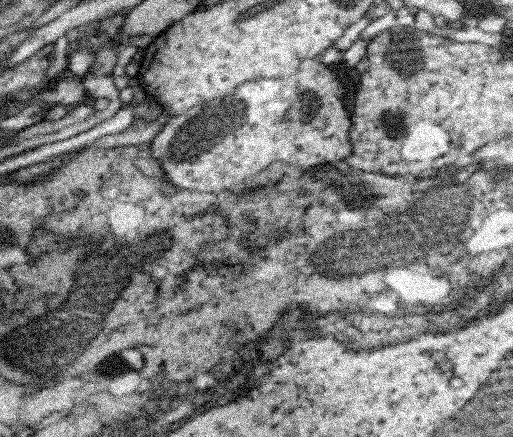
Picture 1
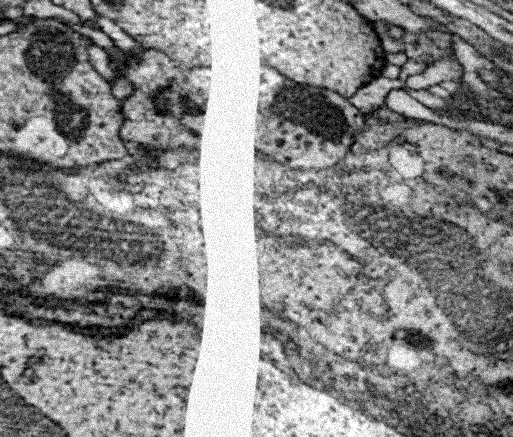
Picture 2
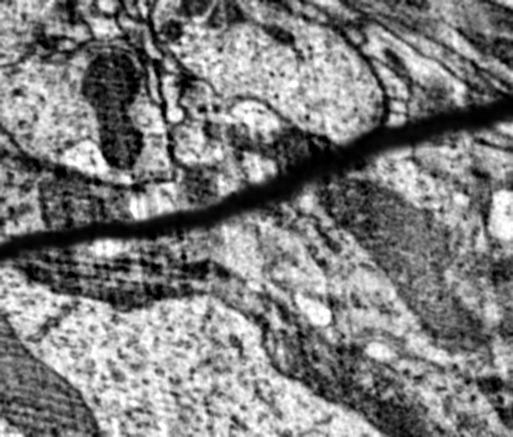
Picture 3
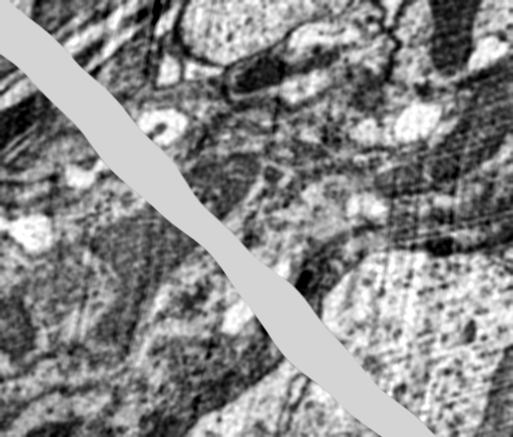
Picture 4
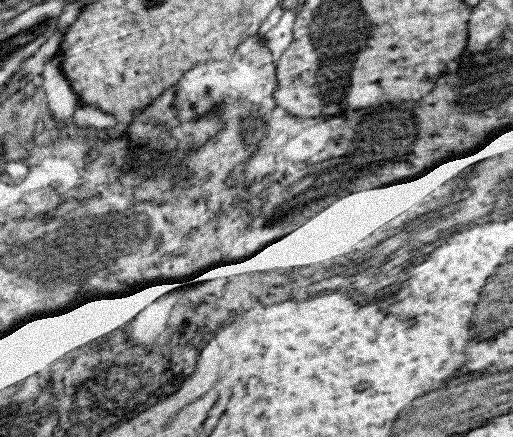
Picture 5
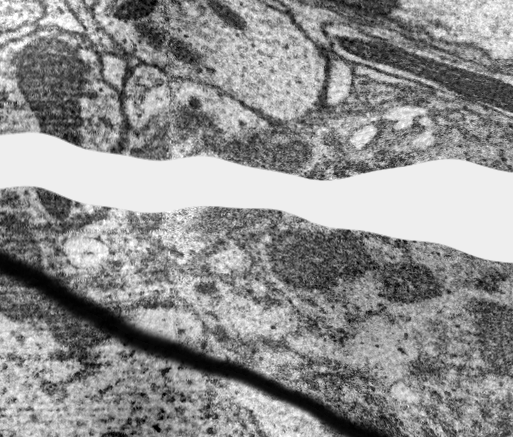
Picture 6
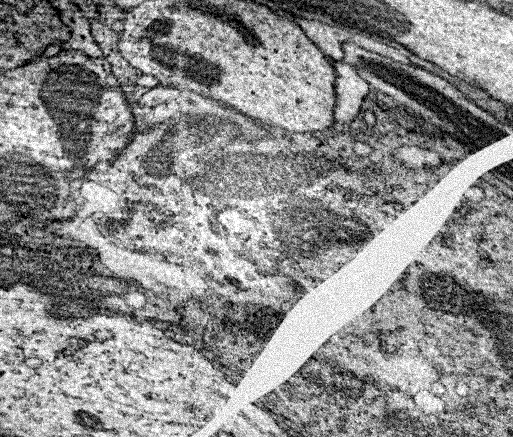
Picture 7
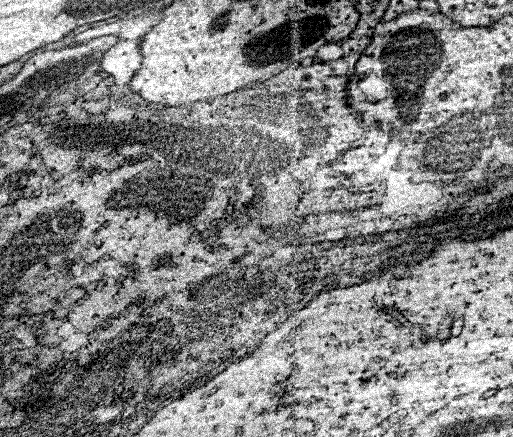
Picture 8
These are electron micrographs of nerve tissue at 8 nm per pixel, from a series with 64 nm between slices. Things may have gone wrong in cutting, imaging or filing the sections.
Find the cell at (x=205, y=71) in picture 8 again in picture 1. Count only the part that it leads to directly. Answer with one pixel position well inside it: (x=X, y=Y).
(x=266, y=30)

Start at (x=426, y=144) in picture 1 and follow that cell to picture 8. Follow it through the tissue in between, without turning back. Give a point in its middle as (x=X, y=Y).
(x=423, y=70)

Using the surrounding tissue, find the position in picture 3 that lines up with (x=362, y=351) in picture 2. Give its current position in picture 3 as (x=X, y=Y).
(x=340, y=345)

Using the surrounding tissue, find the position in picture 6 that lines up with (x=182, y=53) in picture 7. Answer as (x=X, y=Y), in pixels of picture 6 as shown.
(x=168, y=32)

